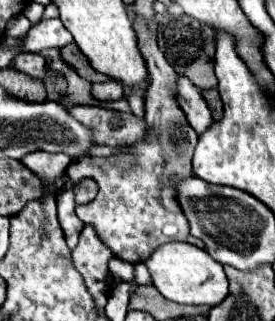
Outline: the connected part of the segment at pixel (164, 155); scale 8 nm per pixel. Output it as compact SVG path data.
M137 17L133 27L151 75L151 87L145 97L145 123L149 127L147 137L129 147L127 153L73 159L67 167L67 175L93 177L99 185L99 193L91 203L75 207L77 217L95 227L115 257L127 263L141 263L155 251L155 247L169 241L185 241L203 249L205 243L189 233L189 221L177 203L177 189L173 181L173 177L193 177L191 159L199 135L193 131L193 127L189 127L185 111L181 111L177 103L177 73L159 51L157 41L147 29L147 23Z

